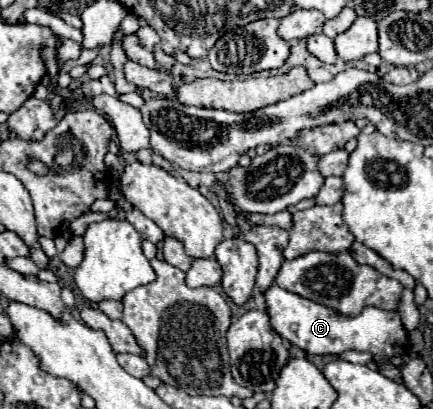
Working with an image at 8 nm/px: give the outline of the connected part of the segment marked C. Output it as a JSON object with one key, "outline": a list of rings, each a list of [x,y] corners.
{"outline":[[[276,284],[264,292],[264,298],[270,314],[270,326],[290,344],[302,348],[306,354],[340,354],[344,350],[368,352],[374,356],[374,362],[380,364],[380,374],[394,382],[404,382],[400,368],[390,362],[392,358],[408,352],[408,332],[404,330],[396,310],[366,306],[358,316],[344,316],[328,306],[302,298]]]}

